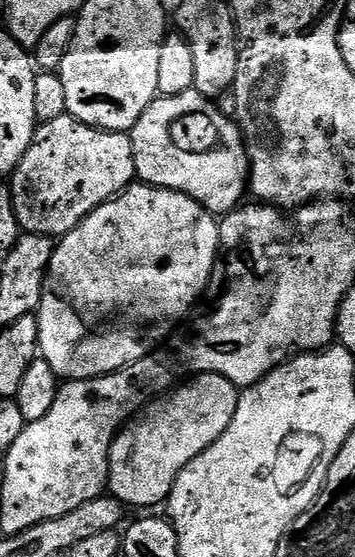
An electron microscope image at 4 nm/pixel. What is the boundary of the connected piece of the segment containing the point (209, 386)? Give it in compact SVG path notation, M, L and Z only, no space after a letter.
M200 372L150 401L115 437L107 475L110 495L128 509L151 510L154 504L162 505L177 482L177 474L229 430L240 395L229 378Z

